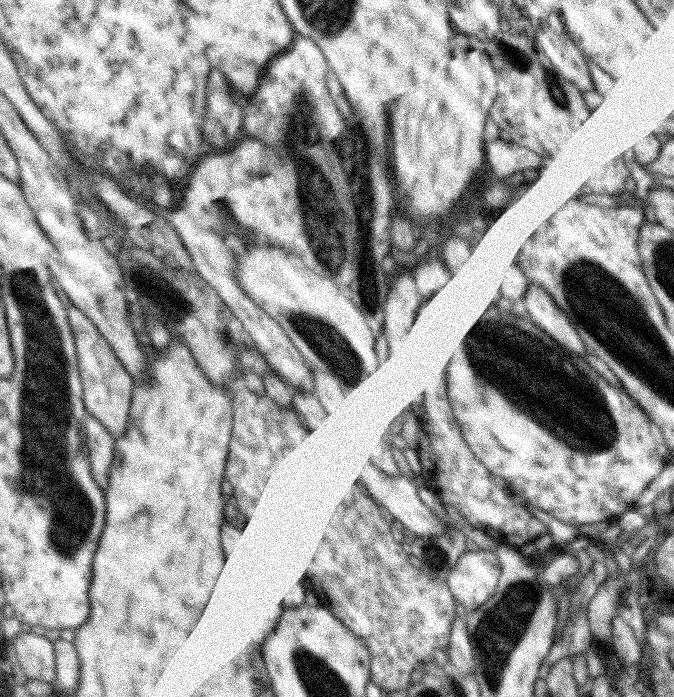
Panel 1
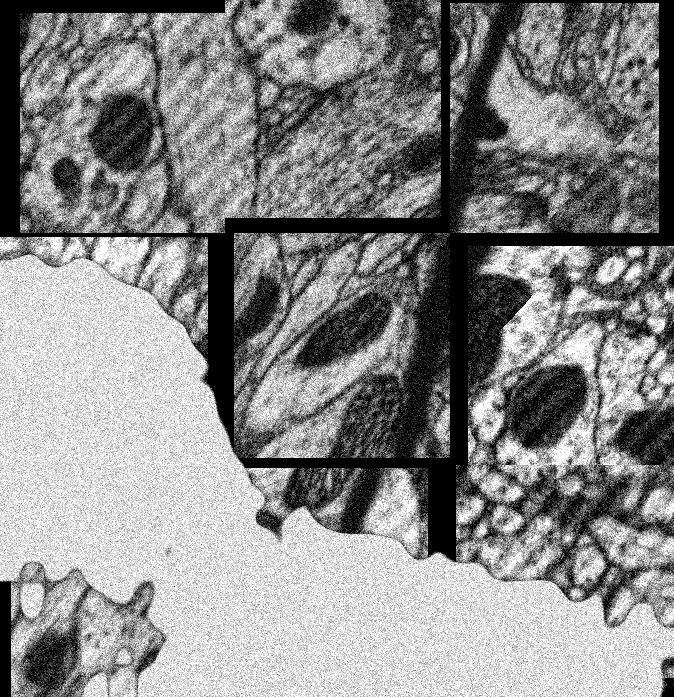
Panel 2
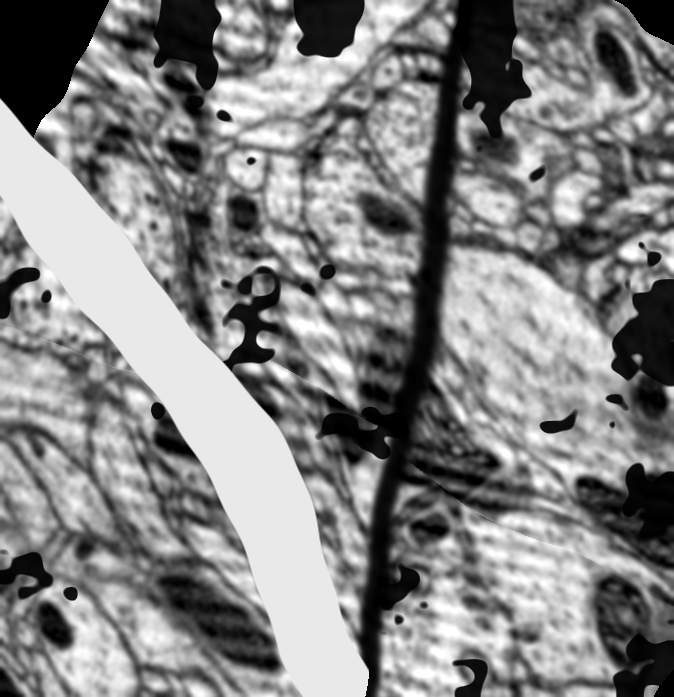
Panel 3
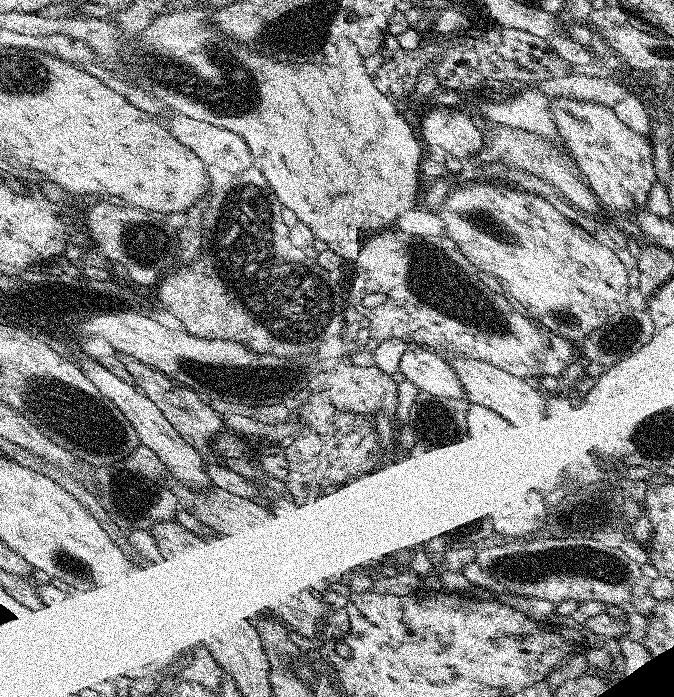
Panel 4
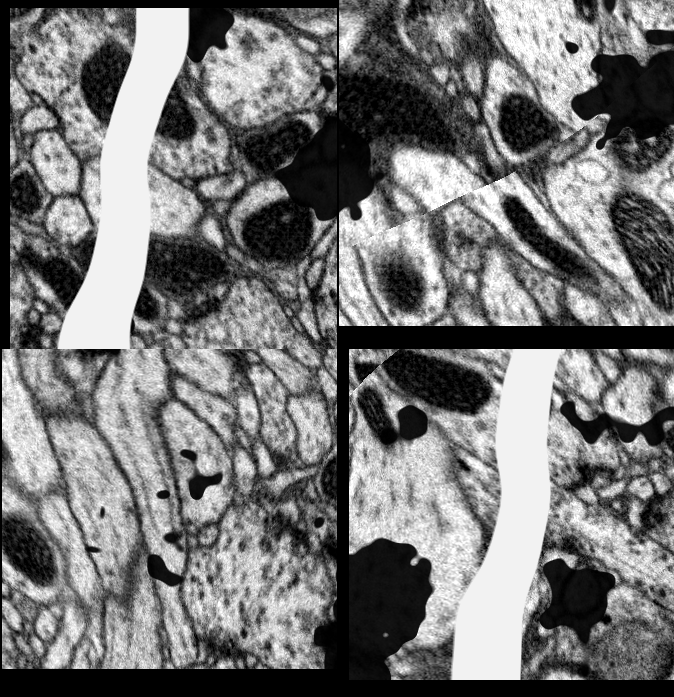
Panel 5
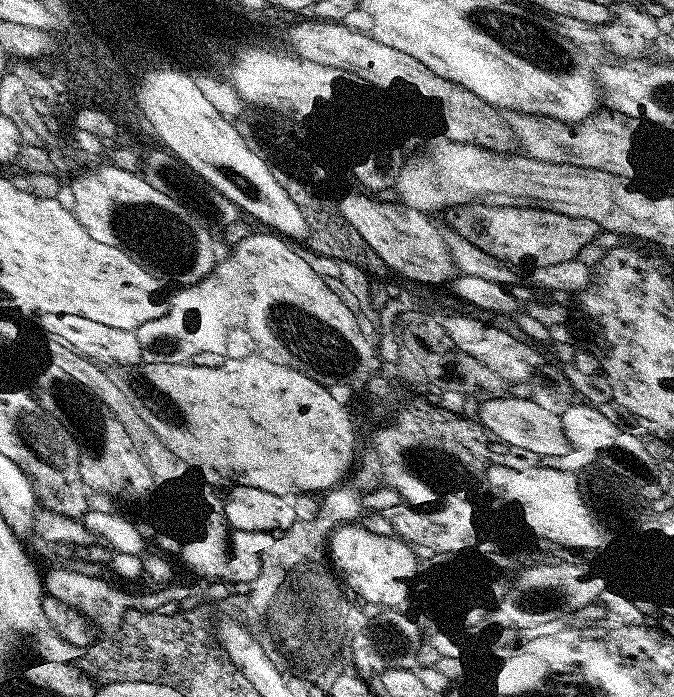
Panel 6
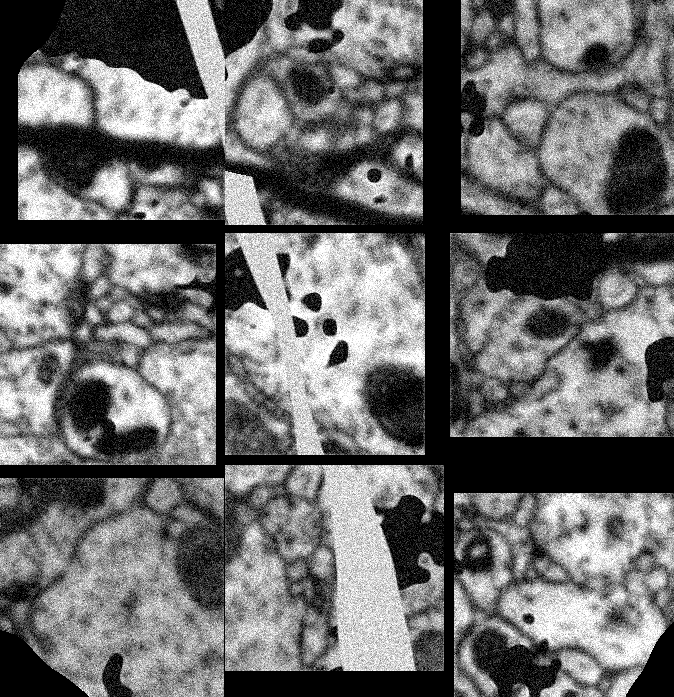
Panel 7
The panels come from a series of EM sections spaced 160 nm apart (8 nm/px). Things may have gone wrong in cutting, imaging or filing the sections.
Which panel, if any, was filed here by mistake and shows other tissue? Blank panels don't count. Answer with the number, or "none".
7

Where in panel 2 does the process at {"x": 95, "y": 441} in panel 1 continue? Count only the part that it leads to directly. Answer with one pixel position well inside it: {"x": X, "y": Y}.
{"x": 144, "y": 206}

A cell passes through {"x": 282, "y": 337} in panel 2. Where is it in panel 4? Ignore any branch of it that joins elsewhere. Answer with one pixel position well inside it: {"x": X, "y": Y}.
{"x": 366, "y": 388}

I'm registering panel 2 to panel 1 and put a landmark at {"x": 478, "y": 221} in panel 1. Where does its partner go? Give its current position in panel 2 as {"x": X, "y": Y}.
{"x": 444, "y": 453}

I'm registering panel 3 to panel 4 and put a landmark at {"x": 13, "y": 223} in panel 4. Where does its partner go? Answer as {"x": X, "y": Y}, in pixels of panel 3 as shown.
{"x": 435, "y": 643}

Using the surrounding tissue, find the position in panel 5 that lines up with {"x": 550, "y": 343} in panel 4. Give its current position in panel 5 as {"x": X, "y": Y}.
{"x": 210, "y": 141}

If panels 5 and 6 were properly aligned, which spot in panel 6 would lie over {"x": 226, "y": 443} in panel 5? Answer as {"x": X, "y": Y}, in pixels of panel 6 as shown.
{"x": 481, "y": 256}

